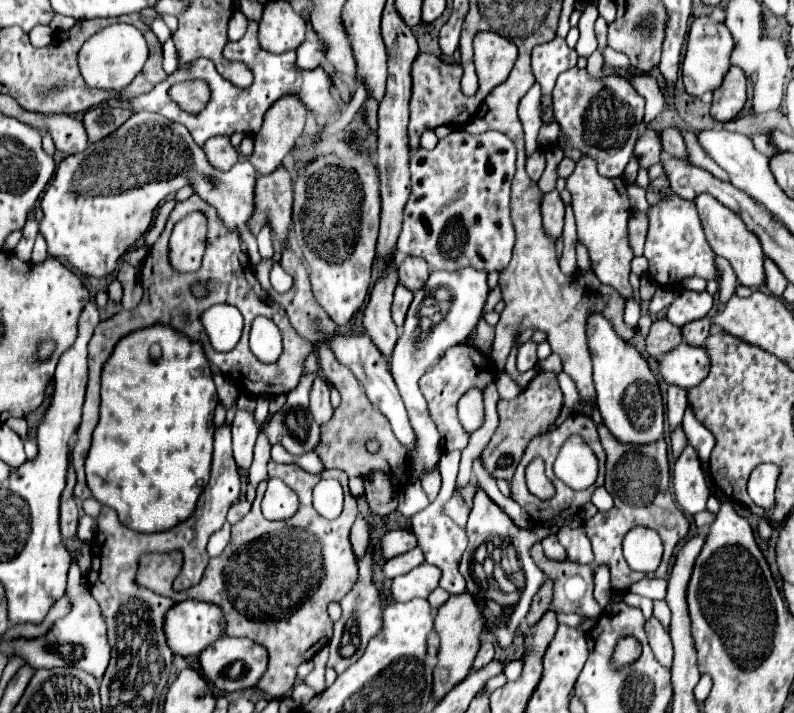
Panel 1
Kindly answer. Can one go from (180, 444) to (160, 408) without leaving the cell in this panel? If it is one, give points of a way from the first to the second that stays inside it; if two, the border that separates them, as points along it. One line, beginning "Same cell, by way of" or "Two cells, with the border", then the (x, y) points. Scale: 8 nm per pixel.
Same cell, by way of (166, 437)

